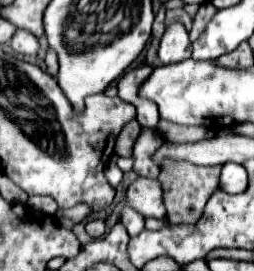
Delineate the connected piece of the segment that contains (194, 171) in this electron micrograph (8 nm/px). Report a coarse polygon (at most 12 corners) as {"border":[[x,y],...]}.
{"border":[[165,162],[171,224],[197,224],[221,168]]}

